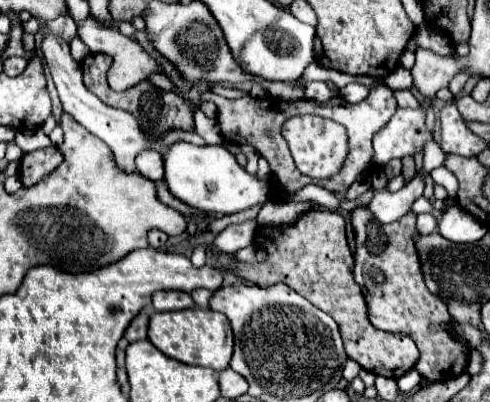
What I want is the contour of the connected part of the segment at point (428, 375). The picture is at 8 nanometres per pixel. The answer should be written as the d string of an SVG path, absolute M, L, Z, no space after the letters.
M356 208L352 212L352 226L356 232L354 280L362 288L374 328L412 336L420 350L420 360L414 368L428 382L440 382L464 374L470 348L452 332L452 316L444 302L440 302L440 298L436 298L424 284L414 246L416 214L408 212L394 224L382 224L376 222L370 210Z

